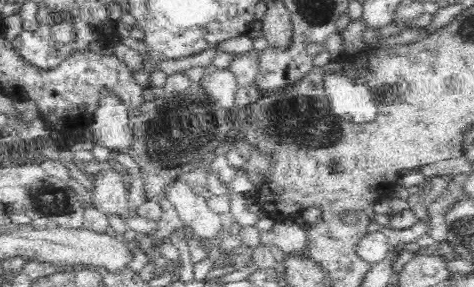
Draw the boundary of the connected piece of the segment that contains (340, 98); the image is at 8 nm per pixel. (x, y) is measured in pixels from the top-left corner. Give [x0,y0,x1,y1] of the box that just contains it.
[323,73,377,124]

